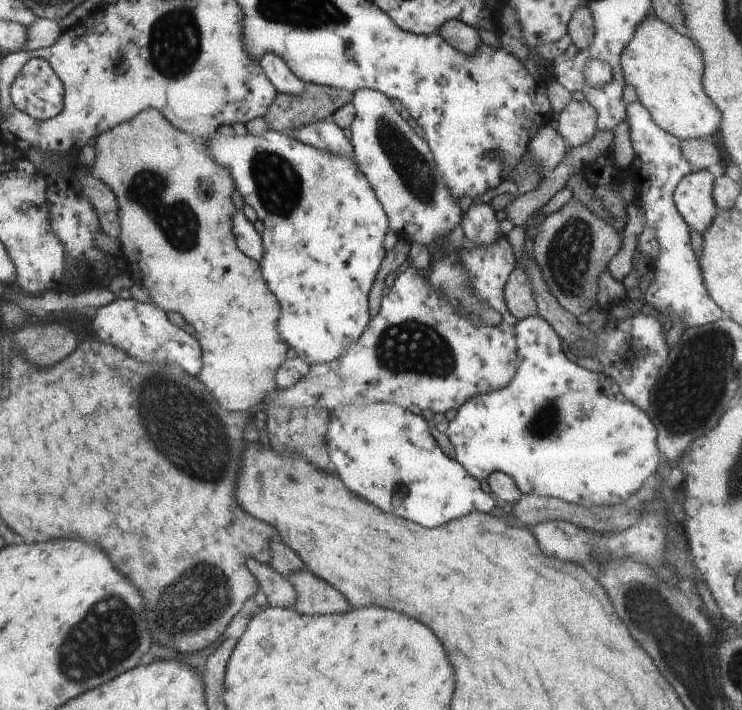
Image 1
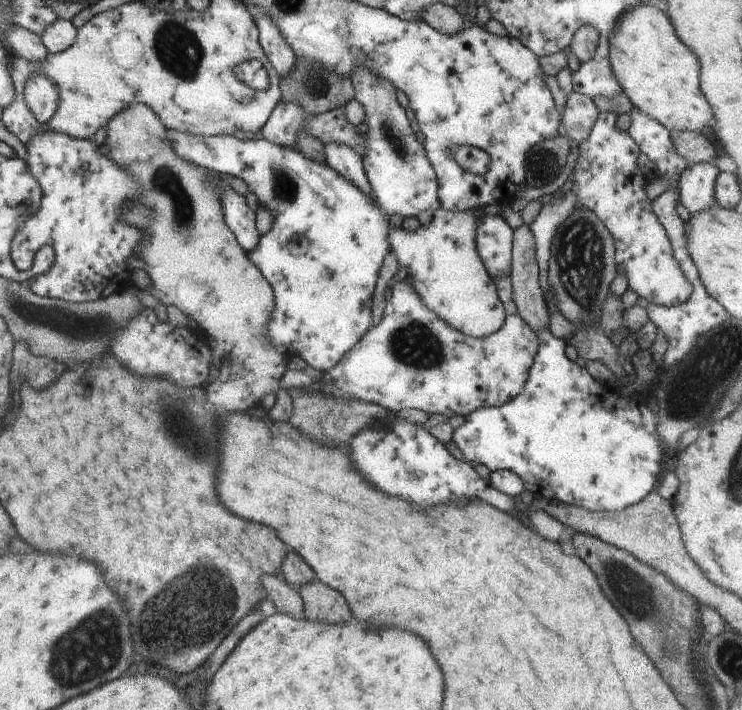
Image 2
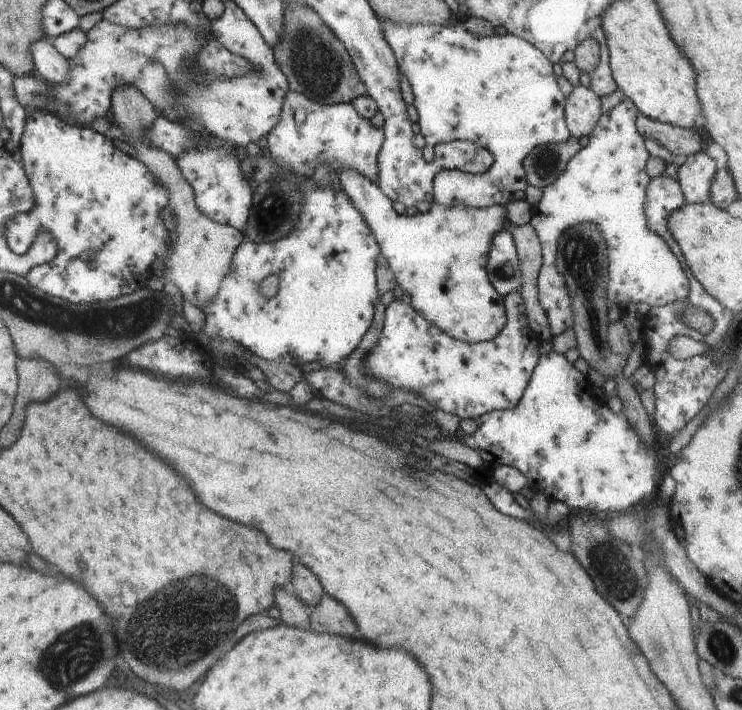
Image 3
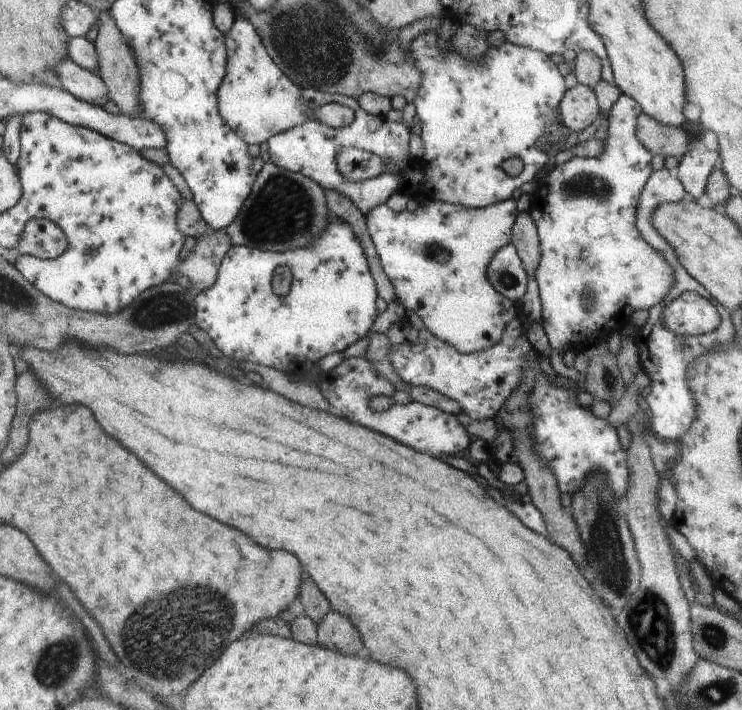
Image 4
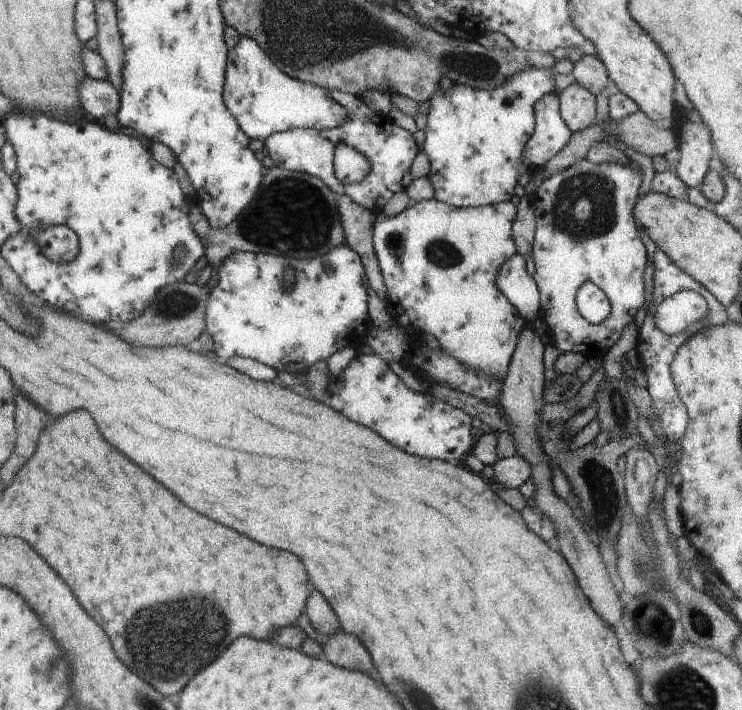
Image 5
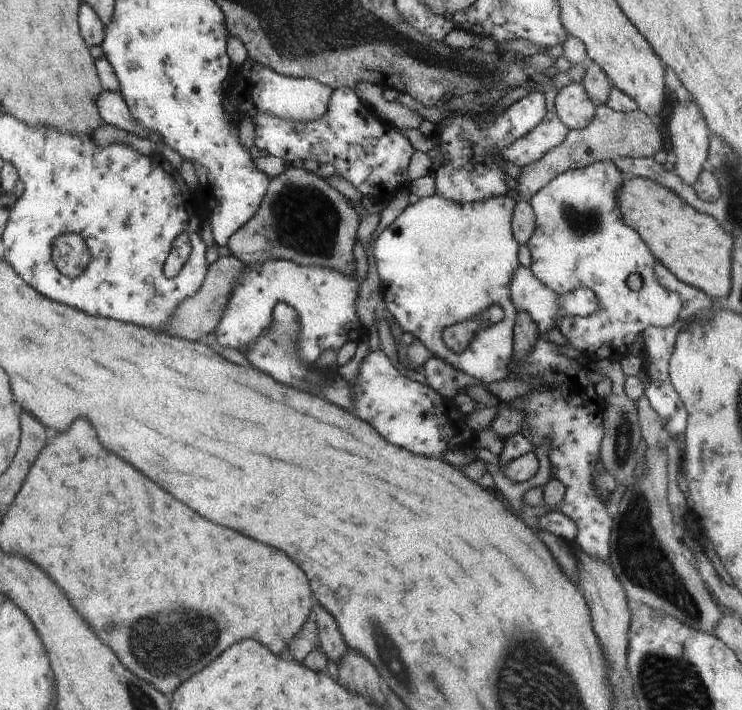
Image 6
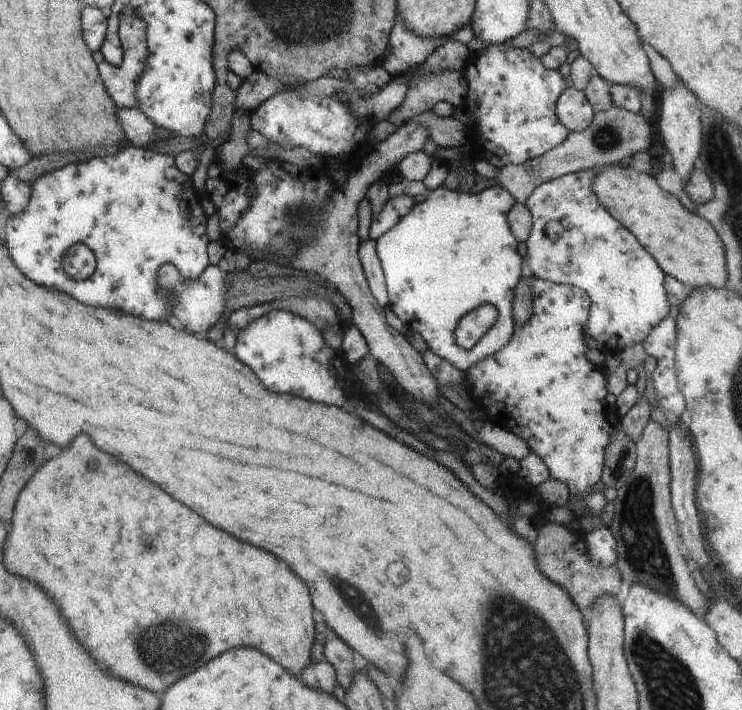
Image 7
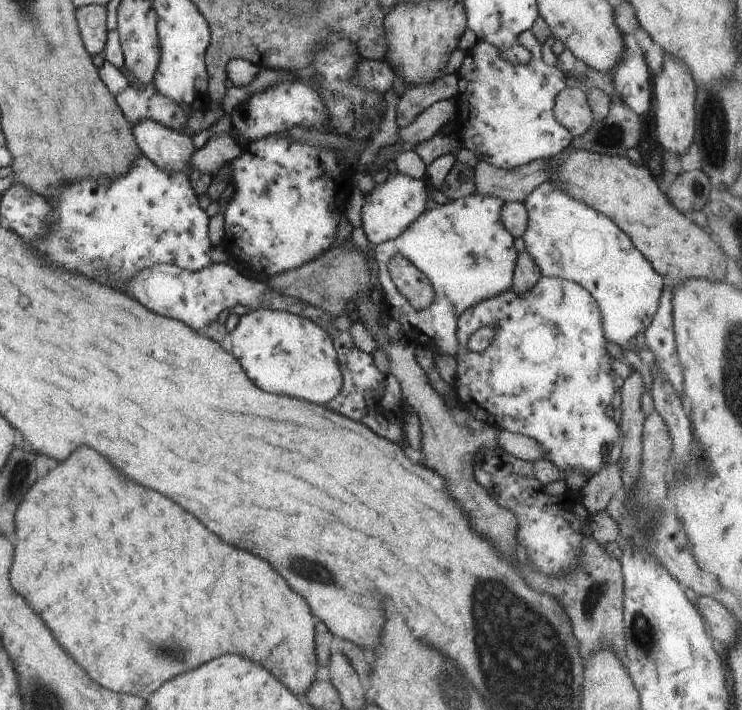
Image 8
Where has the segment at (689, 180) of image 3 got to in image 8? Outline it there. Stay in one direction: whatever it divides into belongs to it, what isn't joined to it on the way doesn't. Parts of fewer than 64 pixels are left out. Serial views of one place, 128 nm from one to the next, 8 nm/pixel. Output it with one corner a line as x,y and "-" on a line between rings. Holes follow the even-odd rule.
670,54
663,55
662,70
655,74
654,98
656,98
656,130
658,142
666,150
674,150
680,156
684,155
690,144
694,143
695,135
695,98
696,82
688,74
688,68
684,68
678,58
672,58

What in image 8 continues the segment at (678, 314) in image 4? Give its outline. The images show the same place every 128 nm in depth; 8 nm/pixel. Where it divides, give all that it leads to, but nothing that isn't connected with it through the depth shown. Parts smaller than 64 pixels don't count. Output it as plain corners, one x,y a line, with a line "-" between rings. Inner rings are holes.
546,181
537,186
524,199
523,205
528,213
528,224
522,240
525,251
541,274
577,282
588,290
600,307
602,328
608,341
624,348
632,336
645,332
658,310
664,281
663,276
652,268
651,262
632,244
628,235
611,218
573,199
554,182

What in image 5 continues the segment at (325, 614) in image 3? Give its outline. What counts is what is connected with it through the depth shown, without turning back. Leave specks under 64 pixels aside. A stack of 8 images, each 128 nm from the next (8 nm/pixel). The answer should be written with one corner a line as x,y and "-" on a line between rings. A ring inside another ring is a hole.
342,628
325,638
323,651
325,652
325,659
334,666
358,671
367,674
374,680
380,680
380,675
366,647
355,636
344,632

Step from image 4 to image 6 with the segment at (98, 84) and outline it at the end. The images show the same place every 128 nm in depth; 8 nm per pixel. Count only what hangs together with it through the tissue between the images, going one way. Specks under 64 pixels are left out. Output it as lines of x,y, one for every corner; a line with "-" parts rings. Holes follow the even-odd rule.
103,90
97,100
97,107
105,124
112,124
112,126
131,132
140,138
148,137
145,128
141,127
139,122
130,114
128,105
120,93

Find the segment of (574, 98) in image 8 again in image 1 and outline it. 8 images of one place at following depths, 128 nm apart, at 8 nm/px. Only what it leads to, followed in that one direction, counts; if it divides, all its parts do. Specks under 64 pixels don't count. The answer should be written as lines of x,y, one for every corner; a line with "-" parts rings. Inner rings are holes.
572,100
558,118
558,132
568,146
580,147
597,132
596,110
586,101

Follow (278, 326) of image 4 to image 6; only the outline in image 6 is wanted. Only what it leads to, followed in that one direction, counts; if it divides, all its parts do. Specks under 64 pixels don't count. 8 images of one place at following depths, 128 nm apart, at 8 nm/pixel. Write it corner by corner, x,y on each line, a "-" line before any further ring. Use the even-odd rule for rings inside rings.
268,259
247,266
214,330
218,344
240,352
247,351
256,338
269,329
273,308
278,303
286,303
296,310
301,328
297,355
305,365
315,364
323,350
337,351
346,342
358,344
367,334
354,308
360,281
332,269
303,267
284,260

